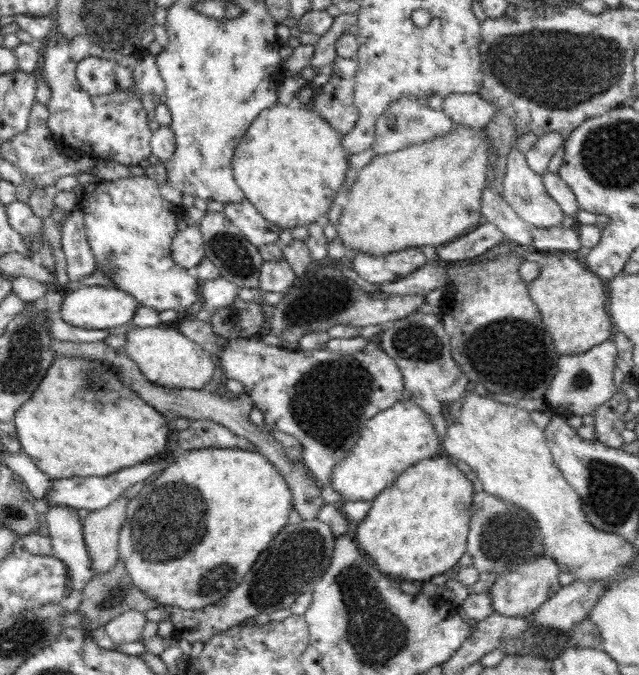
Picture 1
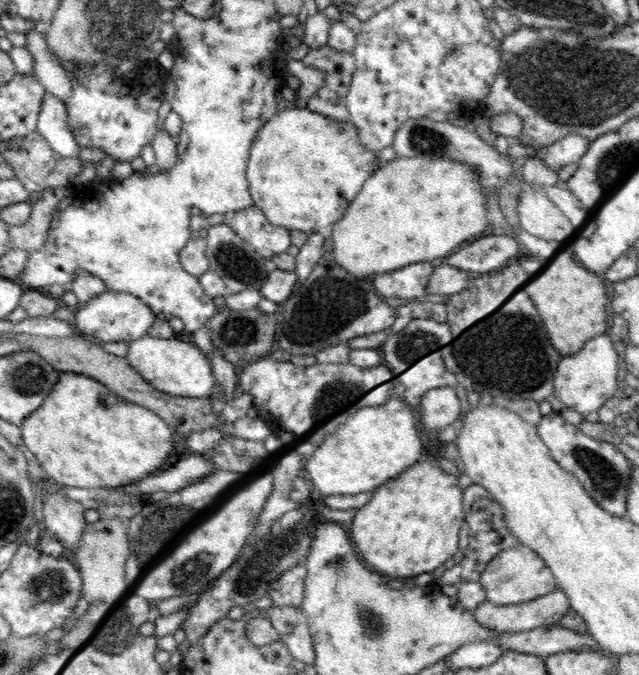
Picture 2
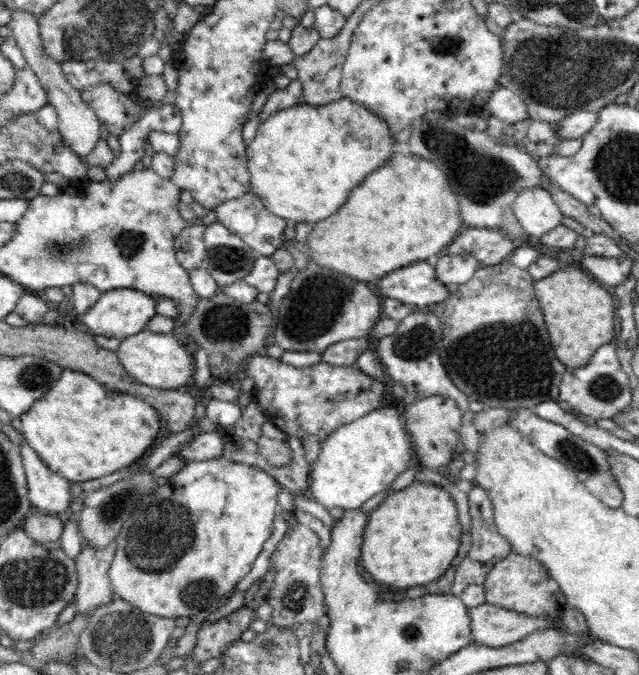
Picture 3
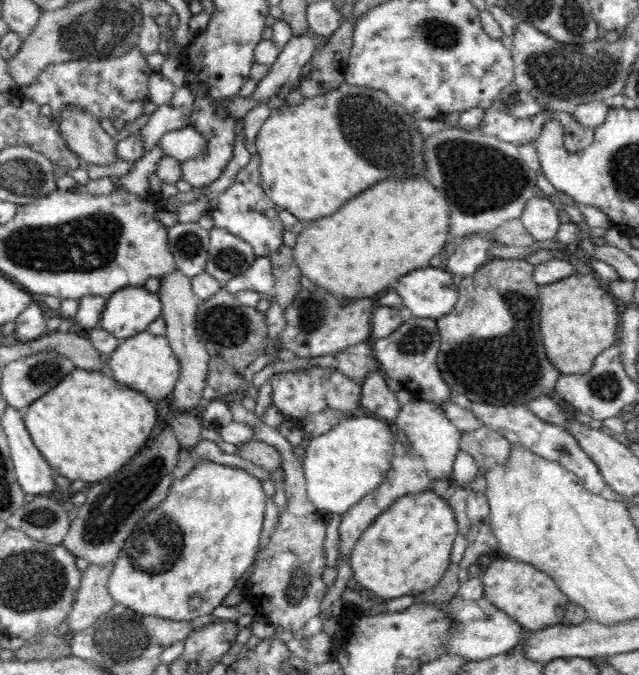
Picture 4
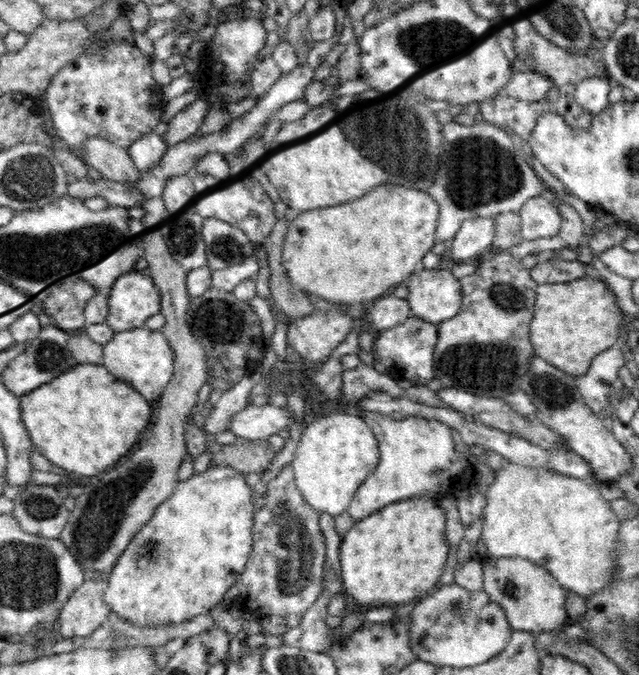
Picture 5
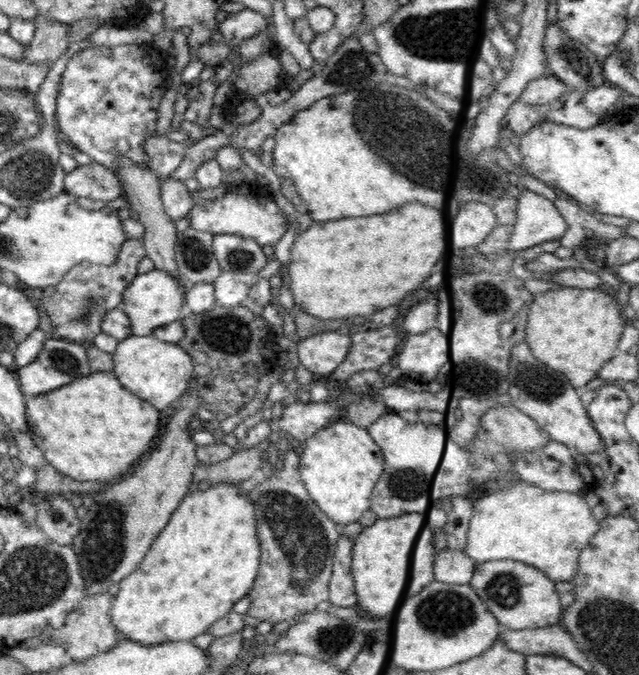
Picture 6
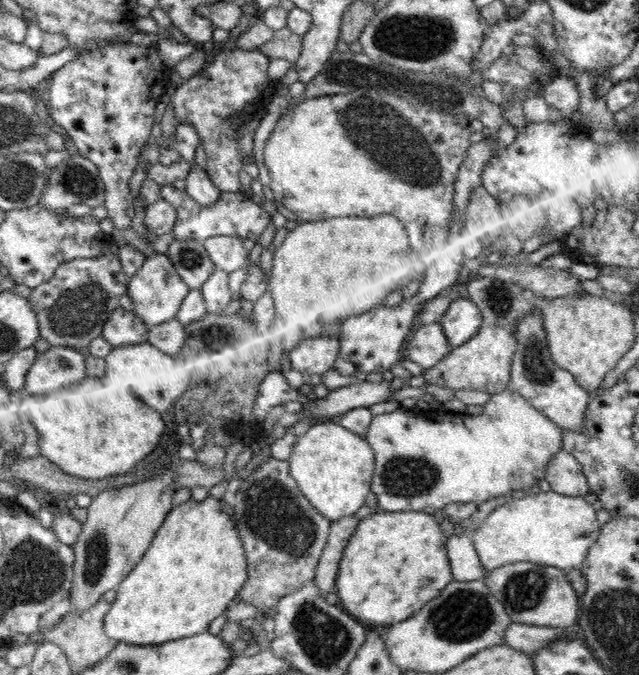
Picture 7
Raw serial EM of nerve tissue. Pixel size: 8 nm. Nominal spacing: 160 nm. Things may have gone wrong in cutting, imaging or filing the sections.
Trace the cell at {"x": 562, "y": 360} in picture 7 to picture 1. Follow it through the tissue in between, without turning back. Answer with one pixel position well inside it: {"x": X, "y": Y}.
{"x": 572, "y": 300}

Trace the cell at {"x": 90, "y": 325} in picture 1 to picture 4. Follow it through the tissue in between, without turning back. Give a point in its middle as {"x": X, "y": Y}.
{"x": 133, "y": 310}

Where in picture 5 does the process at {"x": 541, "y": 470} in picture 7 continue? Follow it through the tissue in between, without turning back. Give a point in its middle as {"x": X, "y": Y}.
{"x": 419, "y": 456}

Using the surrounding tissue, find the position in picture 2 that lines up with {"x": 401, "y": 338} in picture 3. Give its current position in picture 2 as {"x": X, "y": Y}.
{"x": 405, "y": 343}

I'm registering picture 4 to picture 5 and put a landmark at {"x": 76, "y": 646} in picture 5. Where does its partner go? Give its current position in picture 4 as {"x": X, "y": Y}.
{"x": 78, "y": 649}

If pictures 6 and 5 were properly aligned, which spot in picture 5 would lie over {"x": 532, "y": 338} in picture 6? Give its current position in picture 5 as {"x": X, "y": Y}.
{"x": 535, "y": 334}

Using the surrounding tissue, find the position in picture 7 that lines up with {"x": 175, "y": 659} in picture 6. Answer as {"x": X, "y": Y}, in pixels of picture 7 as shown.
{"x": 171, "y": 655}

